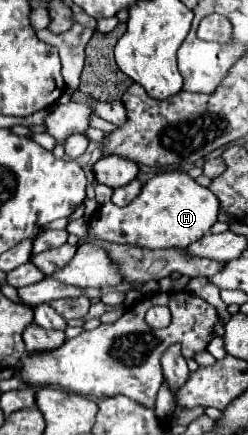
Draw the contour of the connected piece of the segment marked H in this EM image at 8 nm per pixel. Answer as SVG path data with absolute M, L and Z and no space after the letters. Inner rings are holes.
M163 172L151 178L141 194L127 206L119 208L113 202L101 204L91 218L91 234L109 242L127 242L149 250L183 248L203 238L217 222L219 200L209 188L197 184L185 172Z

